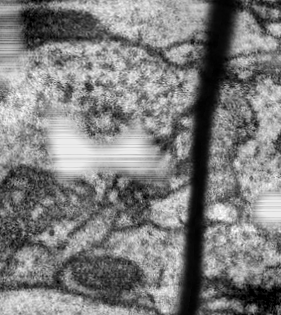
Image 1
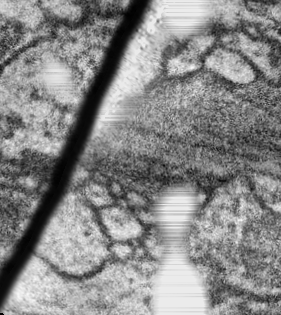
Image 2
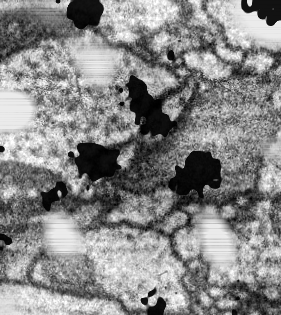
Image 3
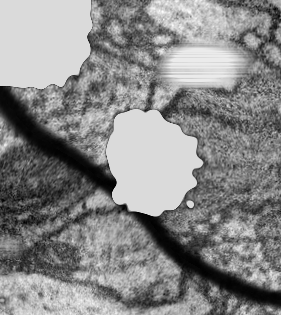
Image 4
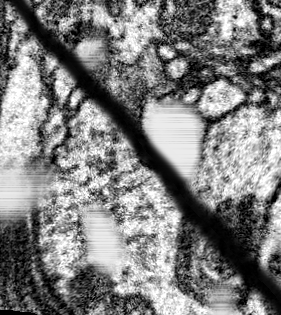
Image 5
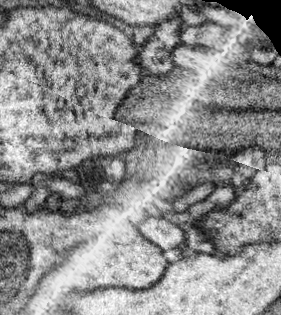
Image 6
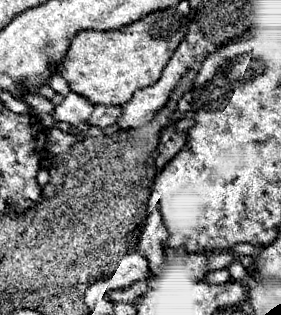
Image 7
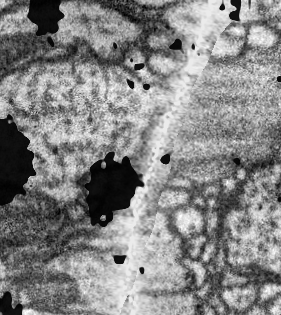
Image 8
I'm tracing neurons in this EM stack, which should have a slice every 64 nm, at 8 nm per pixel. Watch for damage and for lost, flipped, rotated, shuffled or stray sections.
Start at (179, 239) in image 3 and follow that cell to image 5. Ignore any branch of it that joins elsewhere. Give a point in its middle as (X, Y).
(222, 96)

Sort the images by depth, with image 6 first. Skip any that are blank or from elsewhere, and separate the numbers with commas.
6, 2, 7, 4, 8, 3, 1, 5

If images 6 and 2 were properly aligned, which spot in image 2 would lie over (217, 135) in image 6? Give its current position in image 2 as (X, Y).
(211, 156)

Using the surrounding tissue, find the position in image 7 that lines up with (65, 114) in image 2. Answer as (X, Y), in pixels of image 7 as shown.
(257, 124)

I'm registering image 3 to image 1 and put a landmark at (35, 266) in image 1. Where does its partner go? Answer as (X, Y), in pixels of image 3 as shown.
(18, 264)

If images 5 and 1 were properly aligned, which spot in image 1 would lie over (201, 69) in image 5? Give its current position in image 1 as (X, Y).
(225, 234)

